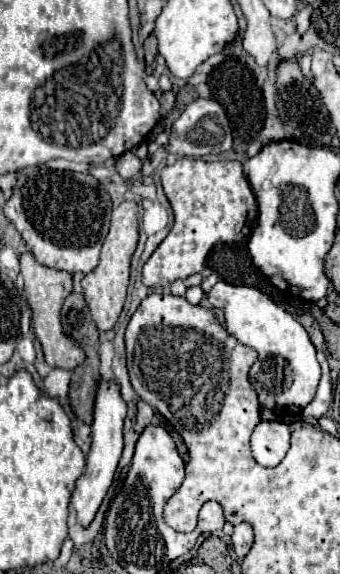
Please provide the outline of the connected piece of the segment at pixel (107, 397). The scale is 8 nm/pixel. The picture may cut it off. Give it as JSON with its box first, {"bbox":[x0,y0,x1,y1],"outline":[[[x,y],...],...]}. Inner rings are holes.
{"bbox":[71,383,127,527],"outline":[[[103,383],[99,385],[97,391],[97,399],[95,399],[95,419],[93,419],[93,441],[91,441],[91,451],[87,457],[87,467],[85,473],[77,479],[75,483],[75,491],[71,495],[71,509],[77,515],[77,523],[81,527],[89,527],[91,521],[95,519],[103,497],[107,495],[111,483],[113,483],[113,475],[117,471],[117,463],[121,459],[121,451],[123,451],[123,421],[127,415],[127,405],[119,395],[117,383],[111,383],[109,387],[105,387]]]}

